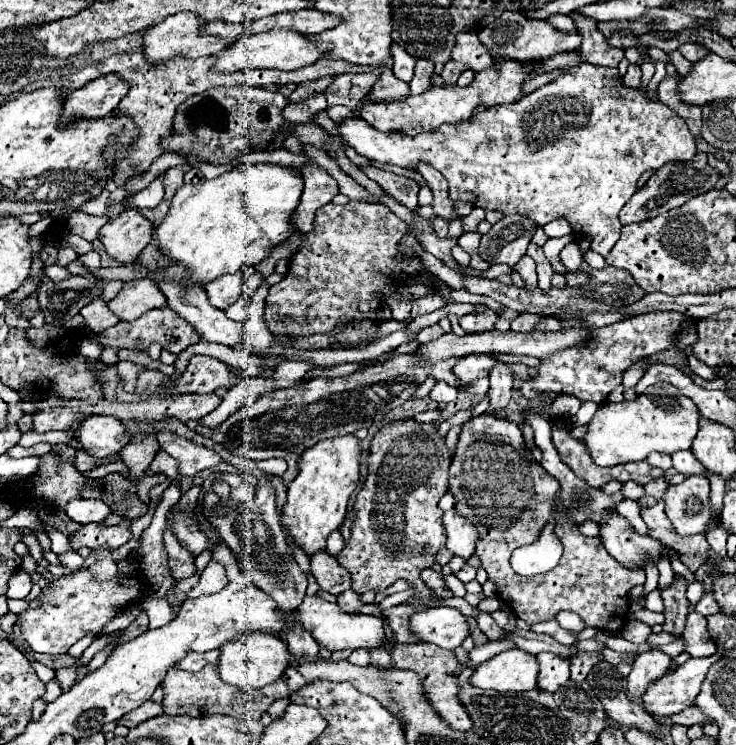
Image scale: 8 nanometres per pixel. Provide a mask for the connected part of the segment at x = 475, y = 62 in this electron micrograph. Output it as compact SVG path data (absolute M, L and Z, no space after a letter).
M464 32L456 36L456 44L450 52L450 60L466 64L474 72L480 72L492 66L492 56L488 56L488 50L476 40L474 32Z

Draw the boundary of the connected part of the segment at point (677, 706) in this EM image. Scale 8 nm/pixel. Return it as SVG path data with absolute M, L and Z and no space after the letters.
M720 652L706 658L690 658L676 670L666 672L646 688L642 696L642 708L652 716L662 718L692 706L710 664L716 662L718 656Z

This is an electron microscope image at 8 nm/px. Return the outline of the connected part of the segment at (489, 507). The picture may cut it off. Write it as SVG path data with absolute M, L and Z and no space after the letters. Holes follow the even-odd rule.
M480 414L462 424L456 452L450 464L448 492L456 504L454 510L466 516L478 530L476 556L498 588L498 598L526 624L552 620L558 612L576 612L584 628L596 628L616 634L628 620L628 592L636 584L644 584L646 576L640 568L624 568L606 552L600 538L584 536L566 506L556 502L560 484L528 452L522 430L494 414ZM554 518L556 534L564 544L558 566L540 576L518 576L510 566L510 556L518 546L532 544L546 522Z

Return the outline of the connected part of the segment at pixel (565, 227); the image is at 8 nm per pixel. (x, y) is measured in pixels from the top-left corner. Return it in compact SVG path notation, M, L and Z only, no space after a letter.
M558 218L558 220L548 222L548 224L544 226L544 232L546 232L550 238L554 238L554 236L570 236L570 234L574 234L574 232L572 232L572 226L570 226L570 222L568 222L566 218Z

